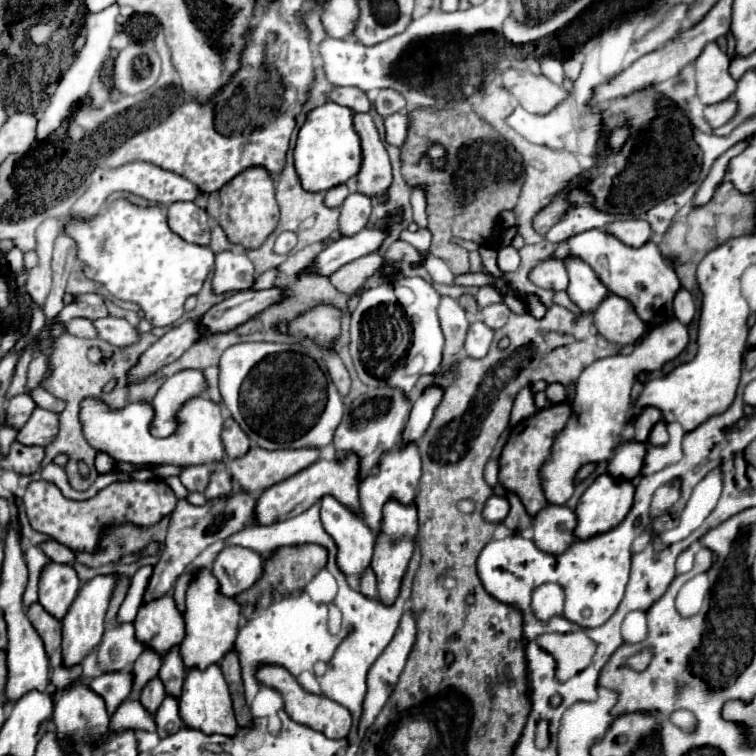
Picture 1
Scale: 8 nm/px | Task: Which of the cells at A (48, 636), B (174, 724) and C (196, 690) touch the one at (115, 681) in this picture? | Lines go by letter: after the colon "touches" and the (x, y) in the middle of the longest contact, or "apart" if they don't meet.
A: apart
B: apart
C: apart

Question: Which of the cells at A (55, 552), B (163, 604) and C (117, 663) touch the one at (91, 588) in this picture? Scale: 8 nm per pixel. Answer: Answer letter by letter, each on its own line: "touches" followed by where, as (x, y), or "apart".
A: apart
B: apart
C: touches (101, 638)

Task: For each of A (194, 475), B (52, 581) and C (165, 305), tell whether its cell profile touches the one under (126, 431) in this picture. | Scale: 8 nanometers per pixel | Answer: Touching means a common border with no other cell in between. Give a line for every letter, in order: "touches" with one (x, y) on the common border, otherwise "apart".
A: touches (196, 464)
B: apart
C: apart

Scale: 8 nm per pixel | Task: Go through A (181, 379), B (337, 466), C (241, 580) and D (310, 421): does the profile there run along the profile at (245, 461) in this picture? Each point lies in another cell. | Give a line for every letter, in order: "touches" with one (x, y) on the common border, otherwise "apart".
A: apart
B: touches (288, 477)
C: apart
D: touches (285, 448)

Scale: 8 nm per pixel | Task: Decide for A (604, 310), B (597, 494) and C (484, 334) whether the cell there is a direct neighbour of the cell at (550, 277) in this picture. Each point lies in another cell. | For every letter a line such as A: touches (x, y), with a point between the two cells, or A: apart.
A: apart
B: apart
C: apart

